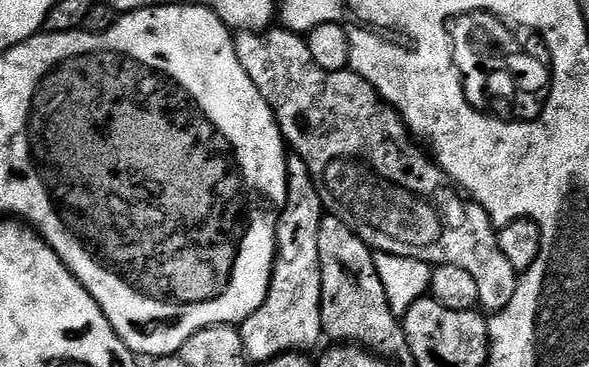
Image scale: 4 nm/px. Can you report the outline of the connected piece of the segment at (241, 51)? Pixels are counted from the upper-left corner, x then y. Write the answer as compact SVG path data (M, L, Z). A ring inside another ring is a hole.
M270 26L260 32L238 31L233 46L239 66L247 70L247 78L255 82L259 94L271 106L286 145L307 162L309 177L317 187L322 205L351 226L374 253L385 252L388 256L422 260L430 266L450 264L467 270L479 286L479 305L486 313L501 312L516 301L519 273L503 258L497 241L498 229L489 221L489 215L478 204L468 204L440 166L420 152L422 149L411 139L401 115L363 77L352 70L323 70L311 58L306 37L284 26Z

